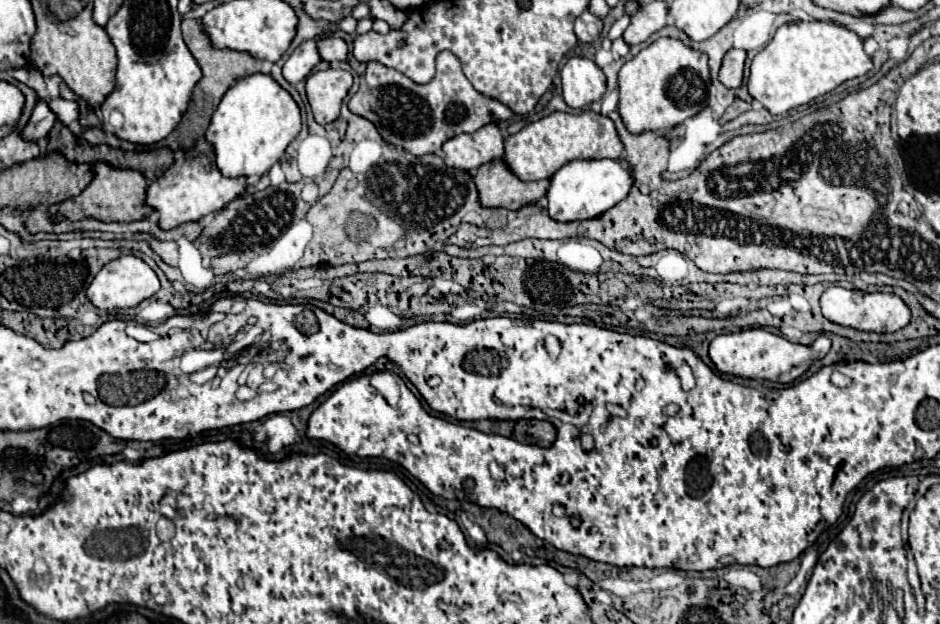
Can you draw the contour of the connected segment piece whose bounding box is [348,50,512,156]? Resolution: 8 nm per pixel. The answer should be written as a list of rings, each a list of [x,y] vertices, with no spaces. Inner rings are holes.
[[[444,50],[436,56],[436,74],[428,84],[416,84],[402,72],[378,62],[368,62],[360,90],[348,102],[350,112],[370,120],[386,142],[424,156],[440,154],[442,144],[458,134],[472,134],[482,126],[508,120],[512,110],[494,98],[478,94],[464,76],[458,58]]]

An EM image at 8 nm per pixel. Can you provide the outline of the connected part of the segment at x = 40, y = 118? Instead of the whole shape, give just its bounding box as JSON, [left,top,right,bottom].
[22,100,56,140]

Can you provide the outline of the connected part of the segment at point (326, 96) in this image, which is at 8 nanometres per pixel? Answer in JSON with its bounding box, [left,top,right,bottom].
[306,70,352,124]

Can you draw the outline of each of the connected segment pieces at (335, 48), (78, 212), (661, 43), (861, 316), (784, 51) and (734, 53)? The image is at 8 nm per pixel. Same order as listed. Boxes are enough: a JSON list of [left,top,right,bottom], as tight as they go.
[[318,36,348,62],[56,162,154,222],[618,36,710,132],[820,286,910,332],[748,20,872,114],[720,50,746,88]]

